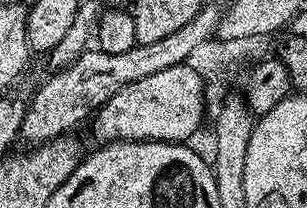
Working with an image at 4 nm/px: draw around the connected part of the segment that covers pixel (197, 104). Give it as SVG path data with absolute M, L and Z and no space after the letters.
M182 64L175 68L163 68L163 72L155 72L143 80L135 80L135 84L127 84L127 88L119 88L107 104L103 104L95 111L91 125L93 134L98 143L106 142L180 142L190 141L189 137L201 126L201 121L206 121L205 112L205 81L198 72Z

